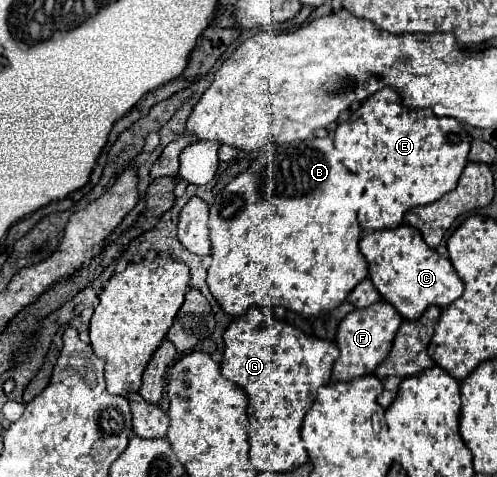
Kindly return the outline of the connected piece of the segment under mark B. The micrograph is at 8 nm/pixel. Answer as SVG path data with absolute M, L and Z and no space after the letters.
M311 137L299 143L287 143L287 145L277 145L277 149L273 149L271 153L261 155L259 159L255 159L243 173L239 173L237 177L231 179L231 183L215 197L215 203L209 207L209 229L211 229L211 245L213 245L213 261L207 269L207 285L211 295L219 301L219 305L223 307L225 313L239 317L245 315L249 307L273 307L273 305L283 305L303 317L315 317L327 311L333 311L335 307L339 307L347 295L355 289L355 285L359 285L363 281L363 277L369 275L367 271L367 261L361 257L359 249L359 239L361 239L361 227L357 223L357 211L361 207L361 197L363 197L365 185L363 181L351 173L343 161L339 159L335 147L333 147L333 139L331 137Z

